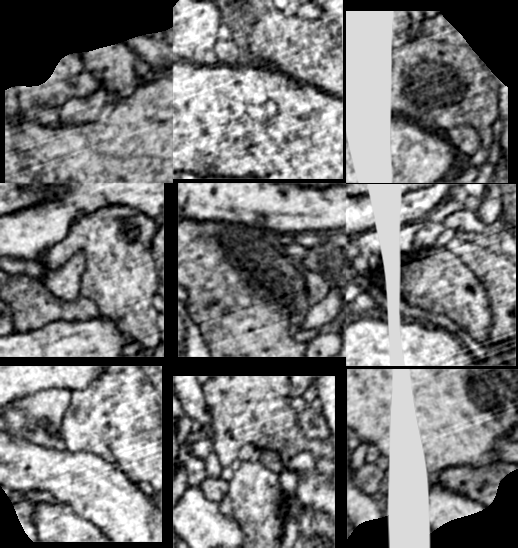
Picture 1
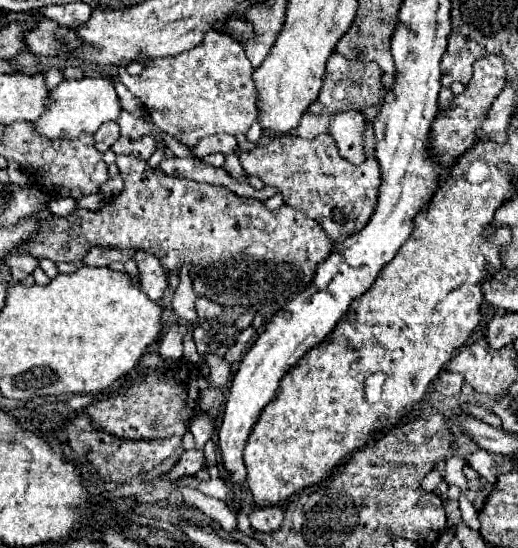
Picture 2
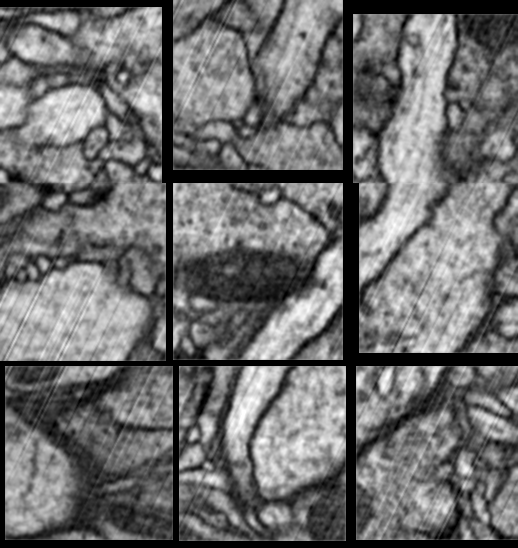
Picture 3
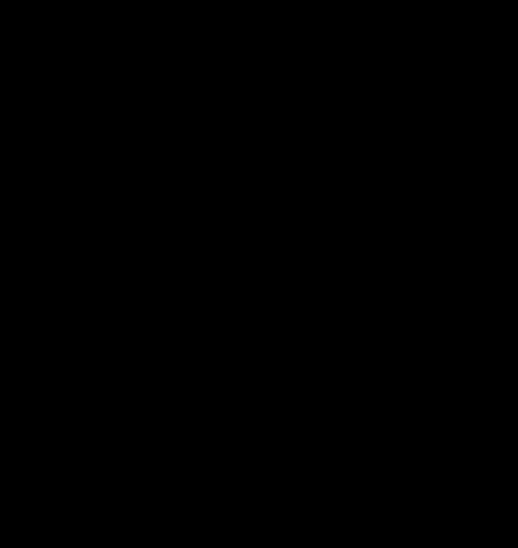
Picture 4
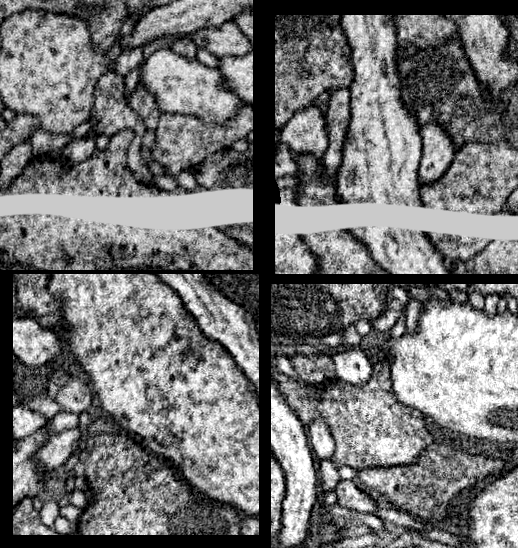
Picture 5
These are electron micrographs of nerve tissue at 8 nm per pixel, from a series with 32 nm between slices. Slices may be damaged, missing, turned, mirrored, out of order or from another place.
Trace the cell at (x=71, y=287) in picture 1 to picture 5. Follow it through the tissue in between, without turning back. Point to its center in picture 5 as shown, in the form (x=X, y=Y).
(x=437, y=147)

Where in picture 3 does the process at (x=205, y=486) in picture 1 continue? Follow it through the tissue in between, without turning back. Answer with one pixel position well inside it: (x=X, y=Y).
(x=94, y=143)

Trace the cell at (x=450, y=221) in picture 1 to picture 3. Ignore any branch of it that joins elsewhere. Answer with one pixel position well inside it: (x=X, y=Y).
(x=192, y=457)

